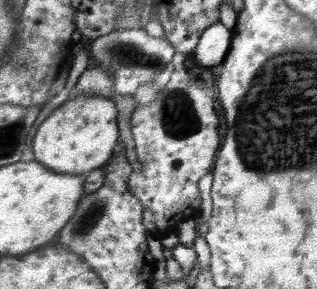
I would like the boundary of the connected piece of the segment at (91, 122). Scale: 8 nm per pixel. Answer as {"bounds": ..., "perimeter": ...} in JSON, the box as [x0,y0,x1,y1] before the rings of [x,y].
{"bounds":[29,96,117,174],"perimeter":[[[77,96],[57,106],[39,125],[29,158],[45,162],[45,168],[61,174],[90,173],[103,166],[117,146],[117,110],[107,96]]]}

